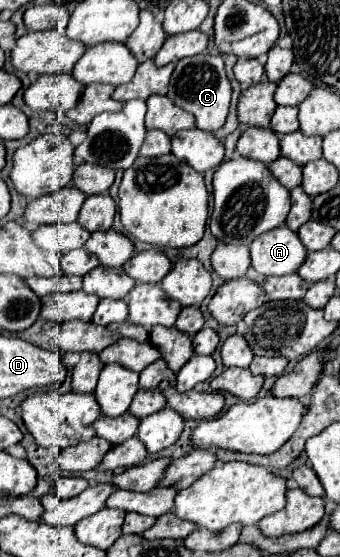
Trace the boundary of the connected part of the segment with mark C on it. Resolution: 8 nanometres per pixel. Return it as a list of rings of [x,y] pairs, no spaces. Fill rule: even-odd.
[[[198,54],[192,58],[178,60],[168,88],[168,98],[174,100],[176,106],[192,112],[196,116],[196,128],[208,132],[216,132],[218,128],[224,126],[230,108],[230,94],[232,86],[230,80],[226,78],[224,62],[220,56],[210,54]]]

